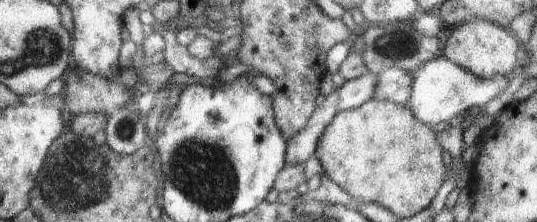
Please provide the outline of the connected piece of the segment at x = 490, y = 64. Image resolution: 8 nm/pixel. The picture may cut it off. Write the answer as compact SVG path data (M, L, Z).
M483 18L452 28L451 36L440 46L440 54L447 57L452 63L486 79L511 72L515 68L517 50L519 50L519 44L507 32L507 28L501 28L501 25L491 22L489 19L483 20Z

